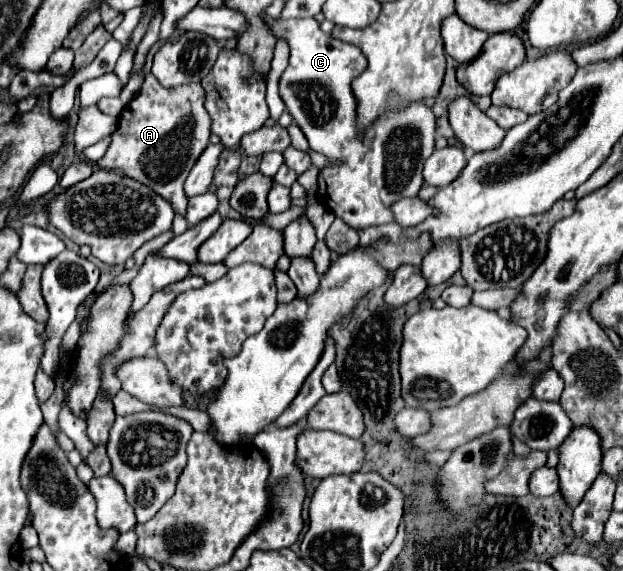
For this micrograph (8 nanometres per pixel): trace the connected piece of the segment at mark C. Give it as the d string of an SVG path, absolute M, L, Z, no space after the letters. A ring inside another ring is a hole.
M314 18L276 20L270 28L276 38L286 38L290 44L290 64L280 78L280 96L288 112L306 134L310 148L324 154L330 162L338 162L338 166L320 170L318 196L354 230L394 222L390 206L400 198L416 196L424 184L422 166L434 152L434 112L424 102L400 108L396 94L392 94L382 120L360 130L352 80L368 64L362 50L324 34Z

